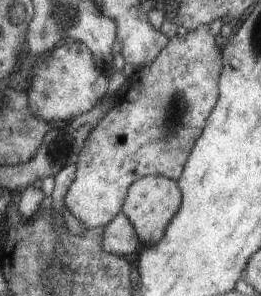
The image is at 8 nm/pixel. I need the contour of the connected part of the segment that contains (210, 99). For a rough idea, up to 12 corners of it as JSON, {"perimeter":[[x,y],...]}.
{"perimeter":[[211,24],[132,69],[64,199],[87,232],[178,181],[218,103]]}

